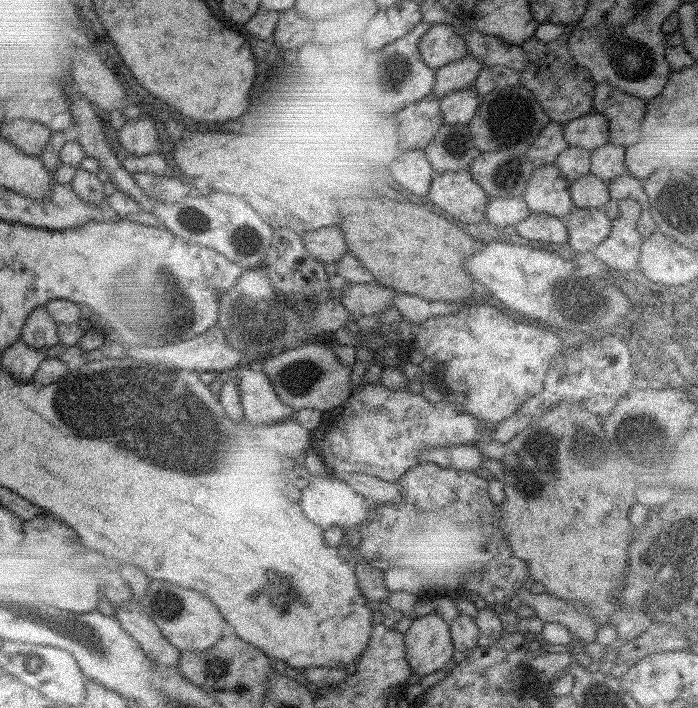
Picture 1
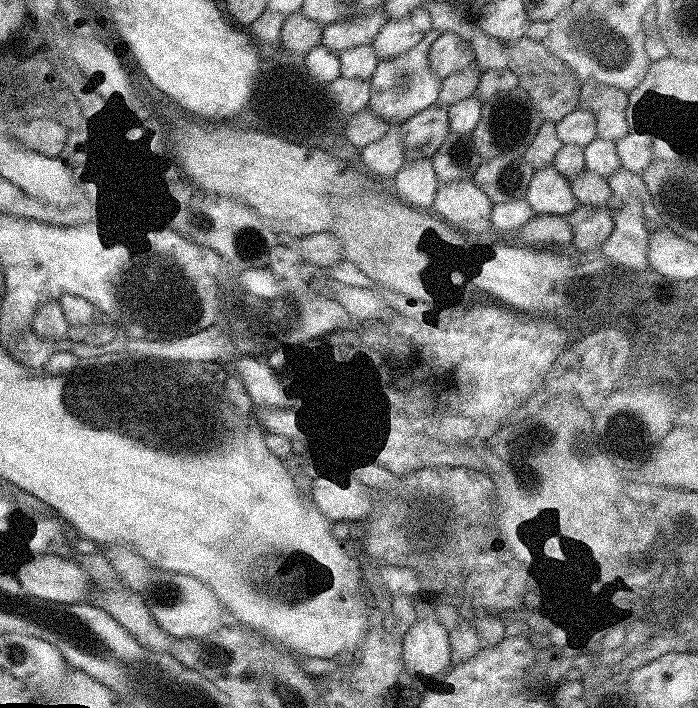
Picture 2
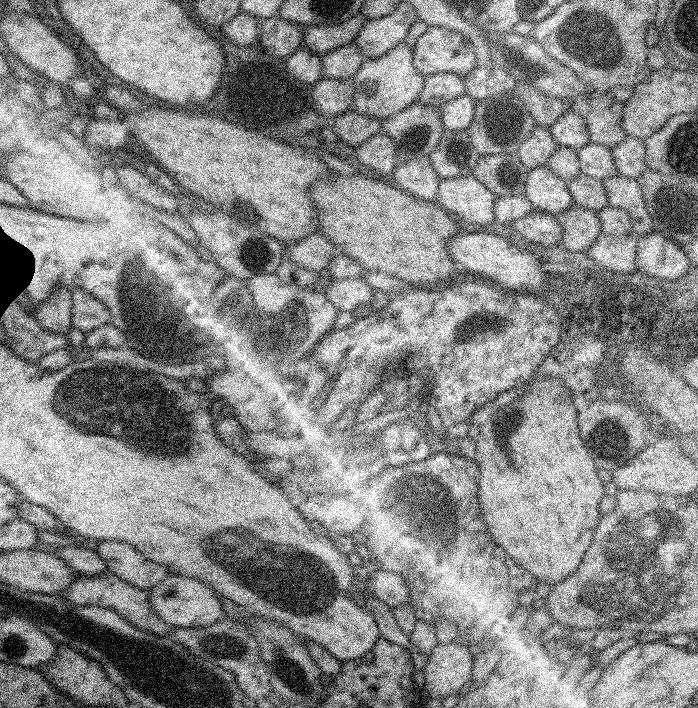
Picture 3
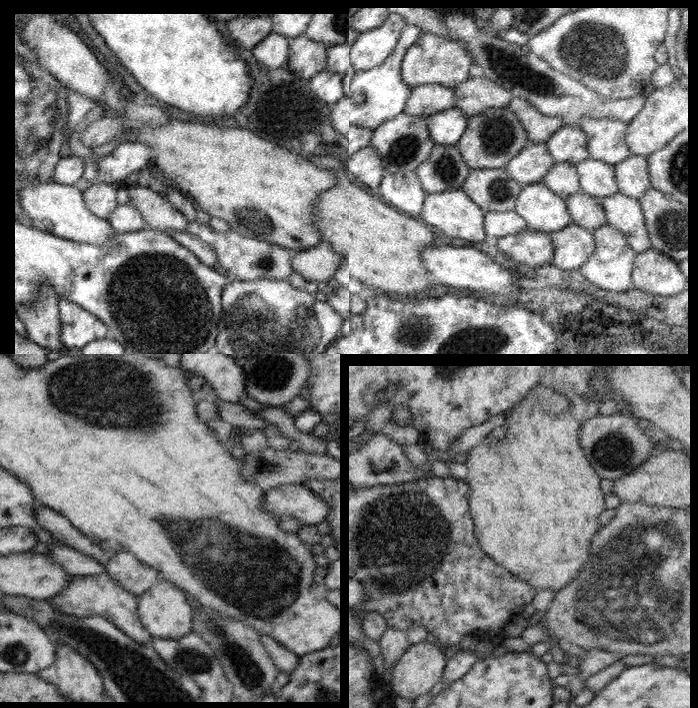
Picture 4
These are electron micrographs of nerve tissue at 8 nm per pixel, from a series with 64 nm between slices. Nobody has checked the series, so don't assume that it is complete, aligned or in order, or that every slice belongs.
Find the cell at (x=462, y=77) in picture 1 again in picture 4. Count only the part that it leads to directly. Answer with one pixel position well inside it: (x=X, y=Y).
(x=426, y=101)

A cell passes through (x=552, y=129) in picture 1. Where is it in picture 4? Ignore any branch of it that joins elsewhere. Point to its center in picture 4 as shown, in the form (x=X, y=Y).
(x=529, y=167)

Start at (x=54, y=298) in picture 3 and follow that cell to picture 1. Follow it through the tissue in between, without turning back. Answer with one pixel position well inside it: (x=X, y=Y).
(x=38, y=331)

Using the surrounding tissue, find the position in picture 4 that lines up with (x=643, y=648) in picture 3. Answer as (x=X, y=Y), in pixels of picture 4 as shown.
(x=643, y=669)

